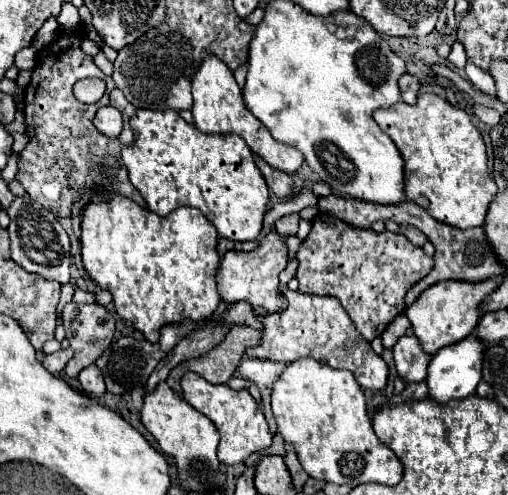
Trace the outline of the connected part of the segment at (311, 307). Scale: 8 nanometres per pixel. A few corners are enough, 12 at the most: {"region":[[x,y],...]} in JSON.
{"region":[[285,290],[247,356],[313,356],[381,390],[389,368],[337,298]]}

